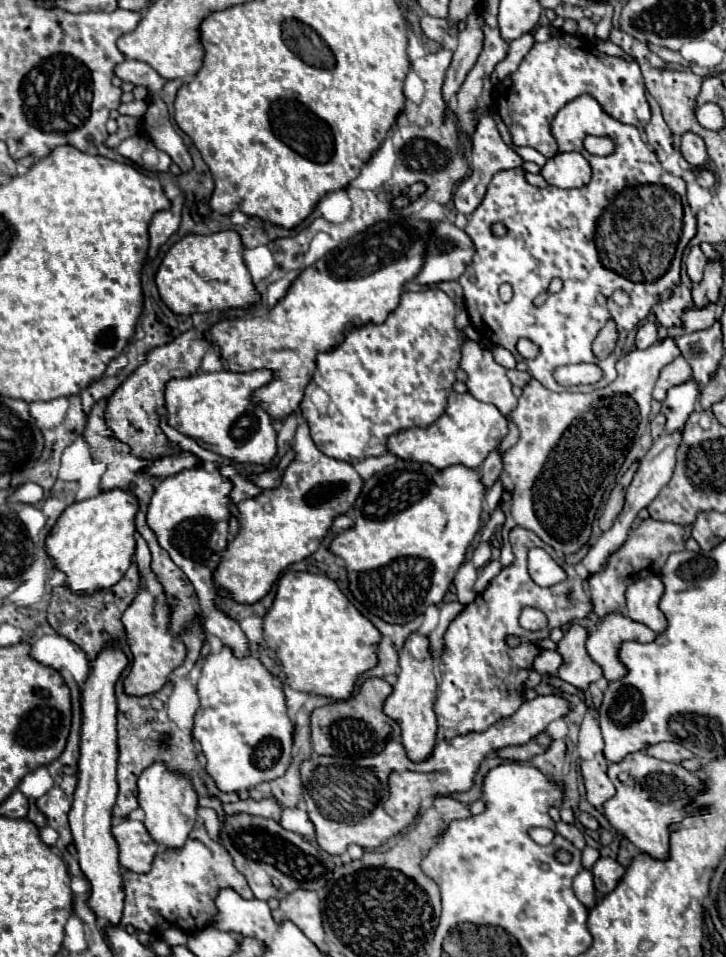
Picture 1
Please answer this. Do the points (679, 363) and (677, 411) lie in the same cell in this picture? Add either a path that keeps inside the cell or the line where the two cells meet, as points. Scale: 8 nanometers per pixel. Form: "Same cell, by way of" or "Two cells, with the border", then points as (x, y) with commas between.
Two cells, with the border (659, 405), (666, 399), (670, 388), (685, 384), (693, 379)

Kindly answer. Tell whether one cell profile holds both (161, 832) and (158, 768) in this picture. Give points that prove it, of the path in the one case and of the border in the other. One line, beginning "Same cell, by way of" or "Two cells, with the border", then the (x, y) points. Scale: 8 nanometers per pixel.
Same cell, by way of (158, 807)

